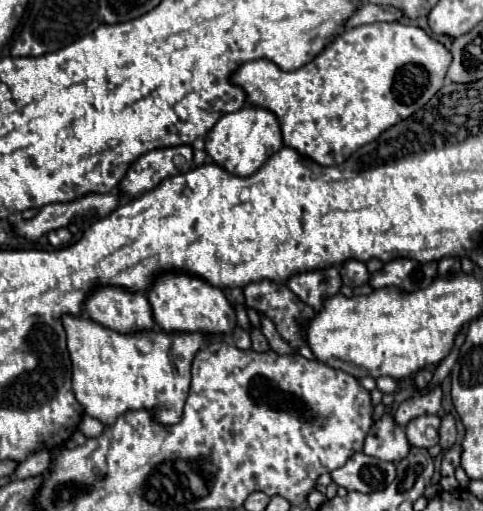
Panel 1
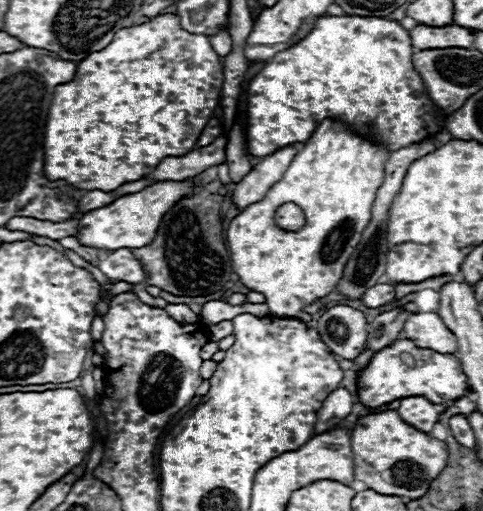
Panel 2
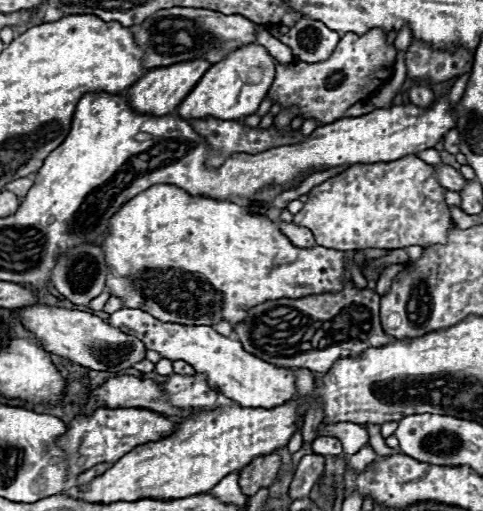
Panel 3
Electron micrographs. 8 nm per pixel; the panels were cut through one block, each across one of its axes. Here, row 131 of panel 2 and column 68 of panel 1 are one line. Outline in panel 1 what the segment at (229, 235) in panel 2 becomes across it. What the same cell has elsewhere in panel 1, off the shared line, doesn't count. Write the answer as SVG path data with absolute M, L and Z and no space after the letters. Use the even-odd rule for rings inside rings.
M64 316L64 330L68 338L68 352L72 360L72 390L76 400L84 406L86 414L100 420L104 426L112 424L116 416L130 412L132 408L148 408L160 424L176 424L180 420L180 408L184 408L185 400L190 388L190 366L198 346L208 340L202 334L166 334L162 330L140 332L140 334L118 334L108 330L90 318L76 318Z

